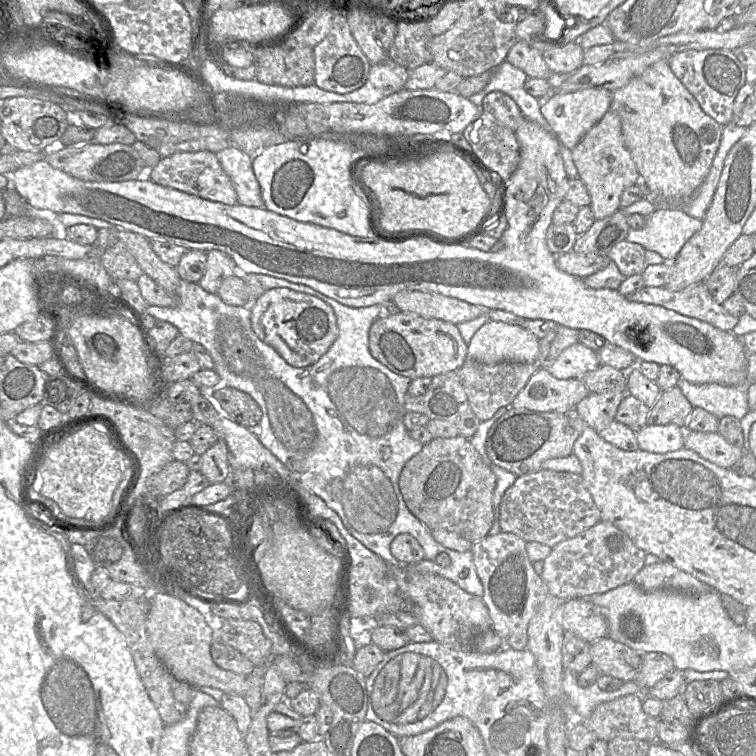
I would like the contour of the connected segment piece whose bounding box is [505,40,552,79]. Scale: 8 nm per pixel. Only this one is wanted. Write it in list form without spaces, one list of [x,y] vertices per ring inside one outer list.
[[[521,40],[511,47],[505,61],[524,71],[530,78],[548,79],[552,73],[542,53]]]

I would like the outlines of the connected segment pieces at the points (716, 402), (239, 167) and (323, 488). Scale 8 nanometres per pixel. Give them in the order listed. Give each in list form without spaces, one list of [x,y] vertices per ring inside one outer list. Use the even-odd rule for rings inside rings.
[[[746,368],[746,379],[743,384],[738,386],[725,386],[715,383],[695,384],[683,379],[680,380],[677,386],[680,388],[683,395],[688,399],[688,401],[690,402],[693,408],[695,407],[702,408],[708,411],[709,413],[713,414],[719,420],[725,416],[731,416],[740,421],[750,411],[748,407],[748,396],[747,396],[747,390],[748,390],[747,368]]]
[[[235,147],[221,150],[216,153],[216,156],[233,183],[238,203],[266,209],[259,182],[253,171],[253,159]]]
[[[236,266],[236,276],[240,277],[241,279],[244,280],[245,283],[247,283],[247,275],[249,275],[250,277],[254,277],[256,278],[257,282],[263,287],[263,289],[265,291],[267,290],[271,290],[274,288],[287,288],[296,292],[300,292],[300,293],[304,293],[307,295],[311,295],[314,296],[320,300],[322,300],[323,302],[325,302],[326,304],[328,304],[334,311],[335,317],[336,317],[336,323],[337,323],[337,338],[334,341],[334,343],[331,345],[331,347],[328,349],[328,351],[313,365],[307,366],[307,367],[303,367],[303,368],[296,368],[296,367],[292,367],[290,366],[276,351],[274,351],[270,346],[266,345],[265,343],[263,343],[254,333],[254,331],[251,328],[251,320],[250,320],[250,307],[249,306],[244,306],[244,307],[237,307],[237,306],[230,306],[225,304],[221,298],[218,296],[218,294],[210,294],[206,291],[204,291],[198,283],[192,283],[192,282],[188,282],[185,280],[180,279],[179,285],[178,285],[178,297],[179,297],[179,304],[176,307],[173,308],[169,308],[169,307],[159,307],[159,306],[151,306],[149,305],[145,311],[145,314],[148,314],[152,317],[154,317],[155,319],[159,320],[159,321],[165,321],[168,322],[172,325],[174,325],[180,332],[180,334],[186,338],[188,338],[189,340],[191,340],[192,342],[198,343],[200,345],[202,345],[210,354],[210,356],[213,359],[214,362],[214,371],[219,375],[222,385],[231,387],[231,388],[235,388],[239,391],[245,392],[248,395],[250,395],[252,397],[252,399],[259,405],[261,412],[262,412],[262,417],[260,420],[259,425],[256,428],[256,435],[260,441],[260,443],[267,449],[269,450],[295,477],[295,479],[301,484],[301,486],[308,490],[311,491],[313,494],[315,494],[316,496],[320,497],[325,504],[331,509],[333,510],[341,519],[344,527],[346,528],[346,530],[350,533],[350,535],[352,537],[354,537],[356,540],[358,540],[361,544],[363,544],[367,549],[369,549],[370,551],[372,551],[373,553],[377,554],[379,557],[381,557],[387,564],[389,565],[412,565],[412,564],[400,564],[395,557],[391,554],[390,552],[390,544],[392,542],[392,540],[399,534],[410,534],[411,536],[413,536],[421,545],[423,551],[424,551],[424,560],[429,560],[429,561],[433,561],[435,560],[435,558],[437,557],[438,554],[440,554],[441,552],[446,552],[448,548],[442,546],[441,544],[439,544],[432,536],[432,531],[429,530],[420,520],[418,520],[407,508],[403,497],[401,495],[400,489],[399,489],[399,485],[398,485],[398,480],[399,480],[399,475],[401,473],[401,470],[403,469],[404,465],[406,464],[406,462],[412,458],[414,455],[416,455],[417,453],[419,453],[423,447],[423,444],[414,440],[410,434],[409,431],[406,429],[406,427],[404,426],[404,422],[403,422],[403,418],[404,415],[406,414],[406,410],[404,407],[404,403],[405,403],[405,399],[406,396],[408,394],[408,387],[410,384],[410,379],[401,375],[398,375],[394,372],[392,372],[391,370],[389,370],[386,366],[384,366],[383,364],[381,364],[380,362],[378,362],[376,359],[374,359],[372,357],[372,355],[369,352],[369,330],[371,325],[373,324],[373,322],[378,318],[378,314],[379,314],[379,308],[380,305],[372,305],[369,307],[364,307],[364,308],[352,308],[352,307],[348,307],[345,305],[342,305],[341,303],[337,302],[336,300],[329,298],[323,294],[321,294],[320,292],[313,290],[312,288],[302,285],[302,284],[295,284],[292,282],[289,282],[287,280],[284,279],[280,279],[280,278],[276,278],[276,277],[272,277],[272,276],[268,276],[268,275],[262,275],[262,274],[244,274],[243,272],[238,272],[238,268]]]

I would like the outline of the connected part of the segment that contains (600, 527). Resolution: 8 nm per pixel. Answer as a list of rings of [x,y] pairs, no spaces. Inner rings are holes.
[[[601,520],[579,535],[551,547],[540,577],[547,592],[560,601],[588,598],[633,581],[644,567],[645,555],[624,532]]]

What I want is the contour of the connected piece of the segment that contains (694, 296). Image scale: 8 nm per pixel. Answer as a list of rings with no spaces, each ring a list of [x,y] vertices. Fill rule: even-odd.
[[[705,282],[693,284],[681,291],[671,291],[666,287],[643,287],[625,297],[629,301],[664,307],[722,331],[732,332],[739,320],[713,300]]]

